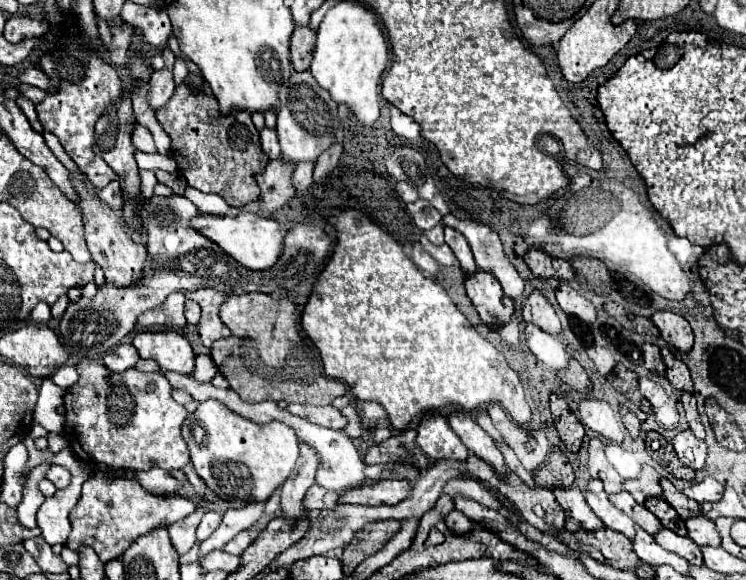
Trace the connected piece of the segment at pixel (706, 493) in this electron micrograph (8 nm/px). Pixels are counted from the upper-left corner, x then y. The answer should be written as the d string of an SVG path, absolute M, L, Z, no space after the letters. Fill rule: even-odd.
M703 478L701 482L695 482L693 486L685 488L683 494L695 502L717 502L723 494L723 484L713 478Z

